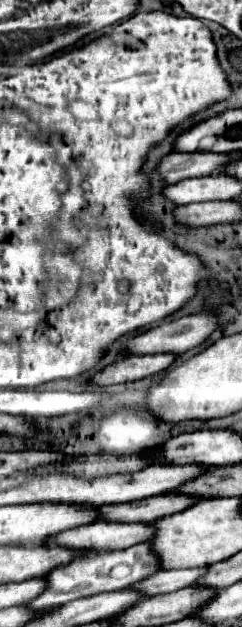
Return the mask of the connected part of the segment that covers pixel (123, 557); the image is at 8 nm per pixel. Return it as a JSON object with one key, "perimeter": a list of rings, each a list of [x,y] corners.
{"perimeter":[[[144,543],[132,545],[122,551],[88,555],[88,557],[74,559],[72,563],[50,571],[46,577],[48,579],[46,593],[40,595],[38,599],[30,601],[26,607],[40,611],[44,607],[48,609],[54,605],[64,605],[72,599],[84,599],[84,597],[92,597],[98,593],[106,593],[106,591],[122,591],[128,585],[136,585],[140,579],[148,579],[148,575],[154,575],[154,573],[160,573],[160,571],[156,571],[156,559],[152,559],[152,551],[148,551],[148,547],[144,547]]]}

